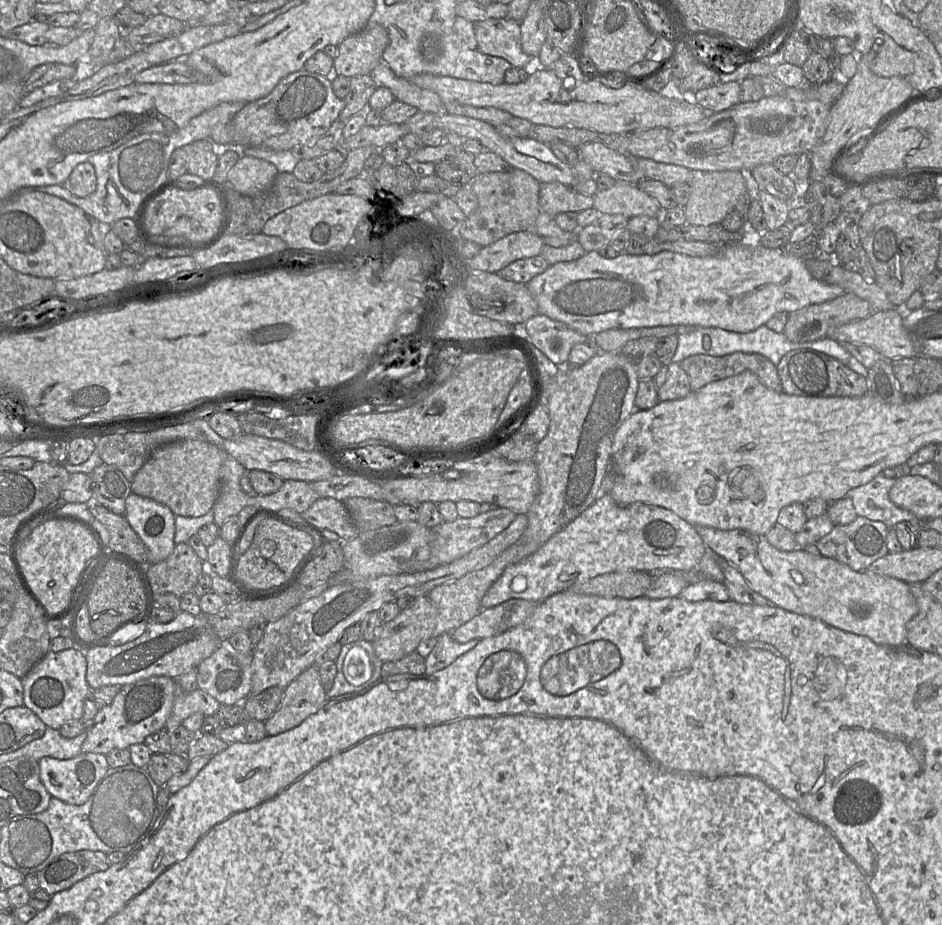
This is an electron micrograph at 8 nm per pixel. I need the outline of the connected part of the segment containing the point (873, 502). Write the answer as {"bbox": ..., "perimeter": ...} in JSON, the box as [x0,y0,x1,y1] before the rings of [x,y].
{"bbox":[846,473,918,528],"perimeter":[[[880,473],[867,484],[851,489],[846,496],[852,500],[857,516],[880,521],[888,528],[902,521],[918,523],[915,515],[897,507],[889,499],[889,490],[895,482],[896,479]]]}

